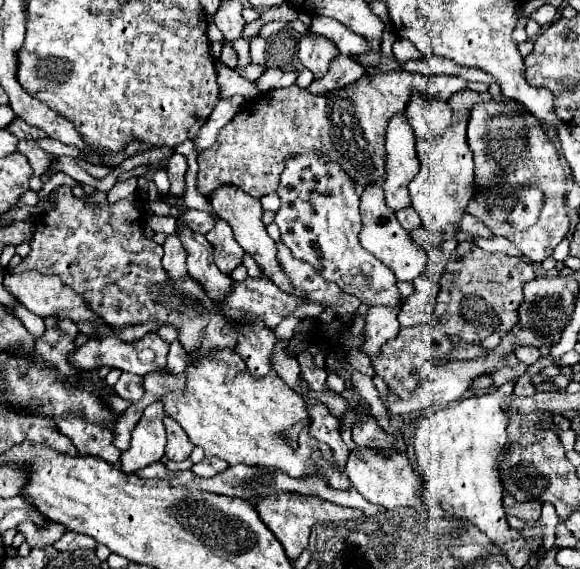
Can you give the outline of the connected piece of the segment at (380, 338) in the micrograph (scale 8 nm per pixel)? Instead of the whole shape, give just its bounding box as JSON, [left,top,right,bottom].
[360,307,400,357]

